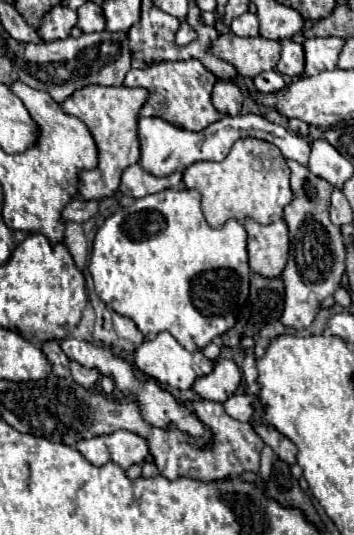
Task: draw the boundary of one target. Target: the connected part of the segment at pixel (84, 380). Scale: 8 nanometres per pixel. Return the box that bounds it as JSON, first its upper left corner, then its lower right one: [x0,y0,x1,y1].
[69,363,101,389]

